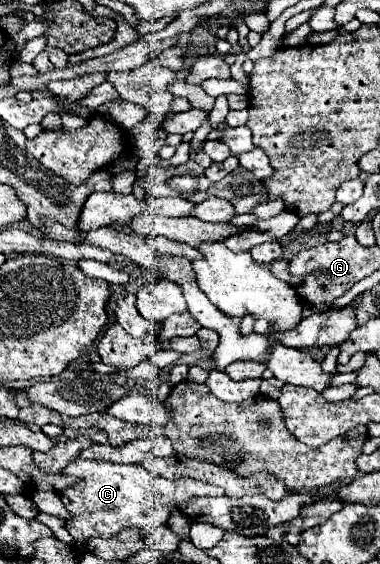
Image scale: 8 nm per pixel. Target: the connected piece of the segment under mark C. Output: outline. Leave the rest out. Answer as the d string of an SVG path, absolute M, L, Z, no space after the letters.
M76 458L62 470L62 474L78 478L78 482L66 488L66 508L72 514L72 518L66 520L66 524L78 544L84 544L92 536L110 538L128 526L156 528L166 524L166 518L174 512L184 514L184 506L188 506L192 498L224 496L222 488L204 484L200 480L166 480L162 476L152 474L144 466L126 466L102 460L96 462Z

